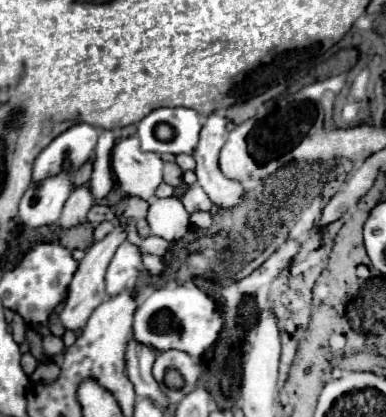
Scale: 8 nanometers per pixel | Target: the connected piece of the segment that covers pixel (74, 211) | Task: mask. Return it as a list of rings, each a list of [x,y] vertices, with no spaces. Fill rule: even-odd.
[[[83,183],[83,185],[77,185],[71,193],[71,197],[67,199],[65,203],[65,209],[61,213],[61,219],[59,219],[59,225],[61,227],[73,227],[73,225],[79,225],[85,221],[87,217],[87,211],[93,207],[93,195],[89,195],[89,183]]]

